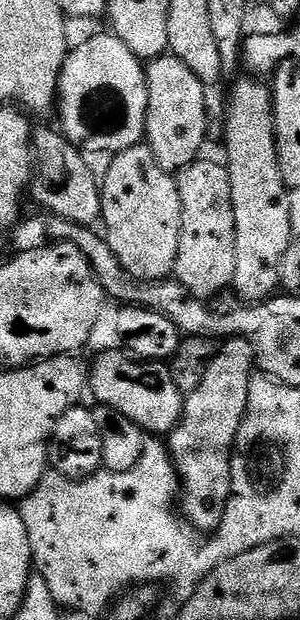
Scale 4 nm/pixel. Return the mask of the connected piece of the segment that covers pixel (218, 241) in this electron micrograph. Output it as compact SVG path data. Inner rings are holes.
M203 157L178 172L177 186L180 191L181 231L179 251L173 275L185 286L188 294L201 300L212 300L233 282L235 273L235 215L231 202L231 185L228 168L222 163L207 161Z

